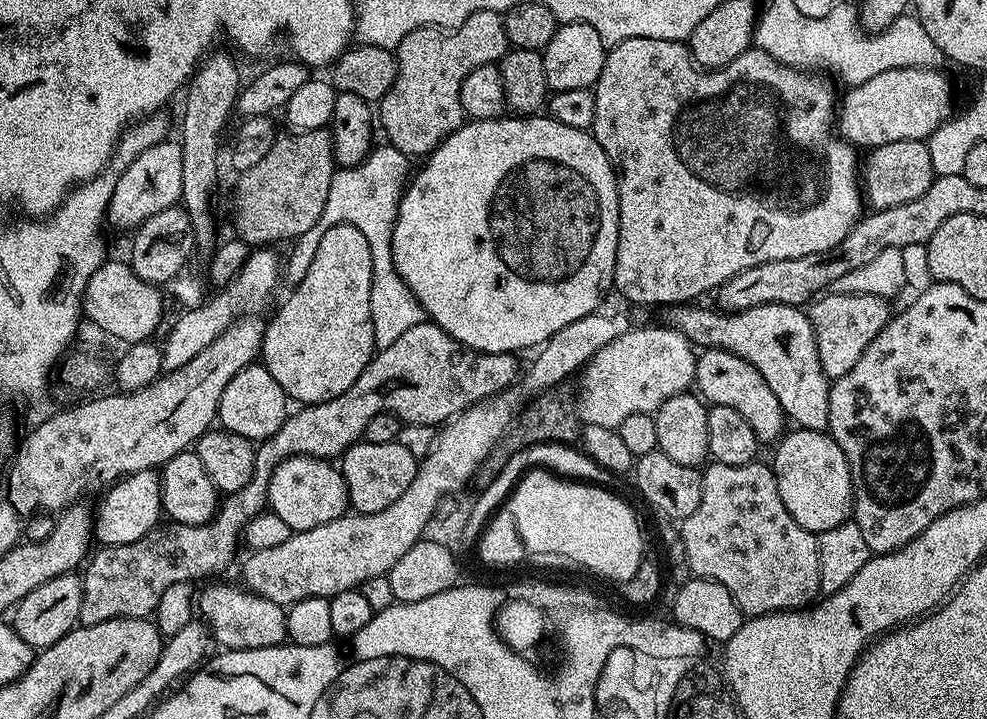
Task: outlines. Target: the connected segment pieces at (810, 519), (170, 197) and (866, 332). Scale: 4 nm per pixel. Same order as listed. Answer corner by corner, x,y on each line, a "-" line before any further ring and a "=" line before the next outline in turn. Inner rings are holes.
796,428
790,432
775,445
776,457
770,460
782,506
790,510
798,526
813,534
834,530
834,526
849,523
853,515
852,479
842,446
838,446
838,442
834,442
827,431
811,432
805,428
=
166,138
160,144
150,146
146,150
142,150
142,154
138,154
138,158
134,158
129,164
123,165
122,171
116,176
116,185
112,191
112,197
108,203
108,211
106,220
109,225
113,224
116,228
129,228
135,230
144,224
154,214
158,214
167,208
177,207
178,201
181,199
180,179
182,178
182,150
180,149
180,141
176,138
=
858,293
821,294
807,305
808,321
816,329
816,345
825,376
835,378
854,370
854,362
862,358
866,346
888,324
889,301
882,296

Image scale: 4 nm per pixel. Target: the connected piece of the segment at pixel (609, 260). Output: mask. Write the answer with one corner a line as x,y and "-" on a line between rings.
531,114
525,115
523,118
514,118
518,120
508,120
509,118
501,118
499,120
468,120
461,124
458,130
454,130
447,136
439,146
429,152
424,164
414,175
407,181
406,187
400,197
400,208
396,212
396,221
394,222
394,230
392,231
392,257
394,258
394,266
408,288
416,295
416,301
424,305
424,311
427,319
431,323
436,324
446,335
454,337
458,343
463,344
465,348
472,349
473,352
511,352
519,353
519,348
532,348
543,345
545,341
551,339
556,332
562,330
564,326
570,325
582,318
584,315
595,313
600,303
604,300
608,288
613,287
614,277
616,275
616,251
618,250
618,234
620,233
620,211
618,210
618,190
616,189
616,169
613,168
610,158
606,154
606,150
602,150
602,146
592,135
591,131
575,128
574,126
562,126
562,122
552,119
547,114

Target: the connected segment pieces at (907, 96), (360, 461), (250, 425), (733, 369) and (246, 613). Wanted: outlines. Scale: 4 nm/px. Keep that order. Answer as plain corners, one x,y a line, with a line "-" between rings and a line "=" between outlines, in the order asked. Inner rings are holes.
895,68
882,70
882,74
874,74
874,78
866,82
851,85
838,104
839,135
860,150
871,150
886,142
927,141
936,127
943,124
954,112
952,88
942,73
943,71
934,68
=
396,440
381,444
357,442
350,445
343,456
339,457
338,467
344,476
349,505
357,513
368,513
385,510
402,497
415,478
418,459
=
253,362
238,370
238,374
226,382
216,410
218,424
223,431
233,432
253,442
263,442
272,437
282,422
288,419
288,404
290,405
289,397
285,396
282,386
278,386
274,374
270,374
263,363
=
710,348
699,353
696,362
695,387
699,395
703,397
709,405
721,404
730,406
730,410
738,410
746,422
754,430
757,441
772,440
776,442
781,439
785,431
786,417
778,398
774,398
774,390
766,386
762,374
750,366
742,358
735,356
733,352
728,352
724,348
-
781,431
781,432
780,432
=
208,582
203,585
204,589
199,589
198,592
198,616
204,624
207,625
208,631
211,633
211,639
215,641
216,644
220,643
219,646
224,650
258,650
259,648
269,648
270,646
278,646
279,644
285,643
288,640
288,631
286,630
286,608
283,604
276,604
271,601
270,598
257,596
248,588
241,586
239,583
236,584
212,584
216,582

